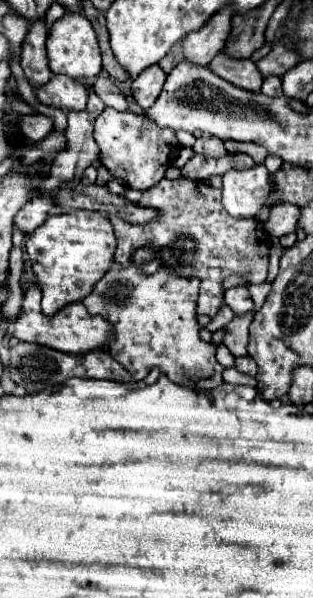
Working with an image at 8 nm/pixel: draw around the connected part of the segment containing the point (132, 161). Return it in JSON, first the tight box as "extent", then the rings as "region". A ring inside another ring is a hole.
{"extent":[94,107,180,191],"region":[[[106,107],[104,113],[98,115],[94,139],[100,149],[98,157],[106,165],[106,169],[116,179],[124,181],[130,189],[140,191],[150,189],[164,177],[180,147],[174,131],[156,127],[150,119],[144,119],[144,115],[132,115],[128,111],[116,111],[112,107]]]}

